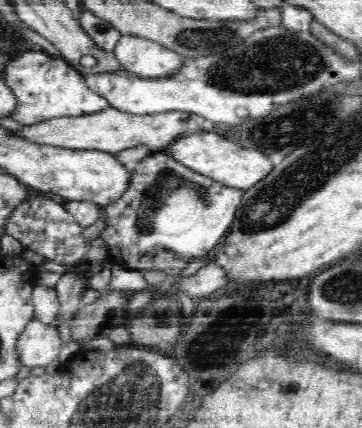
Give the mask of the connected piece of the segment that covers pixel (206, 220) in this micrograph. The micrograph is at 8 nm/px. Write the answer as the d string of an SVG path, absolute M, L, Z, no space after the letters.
M163 152L152 153L135 168L134 179L115 205L105 206L107 227L101 237L107 243L107 257L113 264L131 270L159 270L167 275L181 275L195 258L207 255L228 235L245 190L207 178L173 161Z

